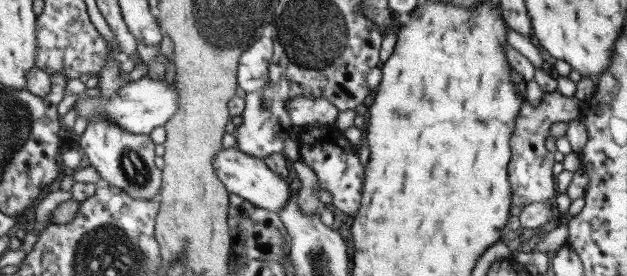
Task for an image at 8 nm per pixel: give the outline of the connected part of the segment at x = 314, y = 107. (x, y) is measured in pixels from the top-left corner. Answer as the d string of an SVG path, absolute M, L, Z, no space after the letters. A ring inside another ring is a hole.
M293 97L286 102L286 109L289 111L294 127L333 125L339 118L339 107L333 104L328 98L315 97Z

